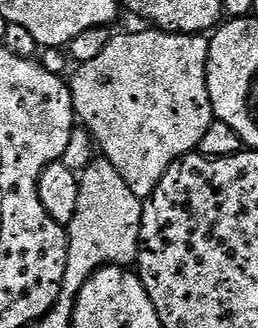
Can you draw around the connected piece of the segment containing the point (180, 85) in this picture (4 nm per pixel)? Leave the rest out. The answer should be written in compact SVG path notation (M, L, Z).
M159 29L144 30L148 31L132 31L129 35L113 34L112 40L106 45L106 49L102 49L102 53L98 53L98 57L94 57L94 61L86 61L79 64L75 68L76 76L70 79L72 109L75 118L88 129L91 138L97 144L100 142L100 147L104 150L101 151L103 158L108 159L110 165L114 165L114 169L118 169L122 181L126 181L126 186L130 188L130 193L134 193L134 197L138 197L141 201L146 201L152 196L154 189L158 185L158 181L162 181L166 169L170 169L170 165L174 161L178 161L183 155L193 154L199 148L202 137L206 134L206 129L210 129L210 125L214 122L212 102L210 101L210 93L208 92L209 40L203 34L178 35L175 31L161 31Z

